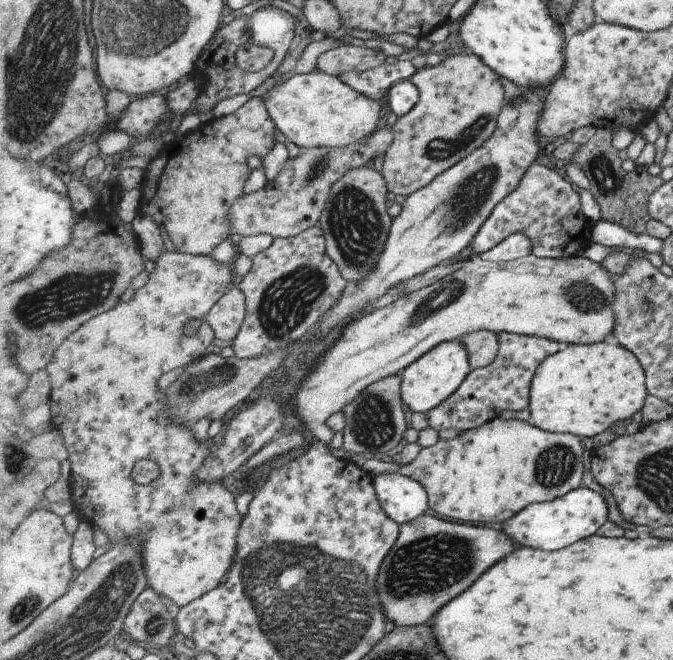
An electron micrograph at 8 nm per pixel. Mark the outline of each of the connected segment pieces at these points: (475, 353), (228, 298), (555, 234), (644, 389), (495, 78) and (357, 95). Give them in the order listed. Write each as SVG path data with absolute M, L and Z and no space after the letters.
M481 330L464 336L461 340L469 351L472 368L486 367L493 364L500 348L499 336L496 332Z
M238 287L230 290L209 312L208 320L216 338L234 341L247 314L245 293Z
M533 164L521 184L504 198L492 212L469 248L474 256L493 250L511 234L527 234L533 242L533 252L539 258L569 258L593 244L594 225L581 213L581 198L577 188L562 174L542 164Z
M612 341L568 344L537 369L528 408L530 423L552 433L597 436L641 414L649 395L644 365L632 350Z
M453 50L449 53L439 64L425 66L416 72L412 81L420 92L417 106L411 112L399 116L393 125L396 139L384 156L382 173L388 190L397 196L402 194L408 197L429 186L440 174L481 148L497 130L497 122L505 103L505 88L499 82L500 74L489 68L475 52Z
M317 67L309 73L297 74L275 84L262 97L278 131L303 148L341 148L361 142L380 128L379 121L384 120L381 116L383 108L377 100L371 100L352 85L345 84L340 77Z

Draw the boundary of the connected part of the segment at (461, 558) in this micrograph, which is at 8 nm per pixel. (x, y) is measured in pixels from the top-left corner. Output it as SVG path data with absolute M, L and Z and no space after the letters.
M430 515L403 523L396 546L385 559L377 578L377 594L385 610L385 618L395 627L430 623L445 604L471 588L495 562L521 547L501 529L489 527L456 524Z

